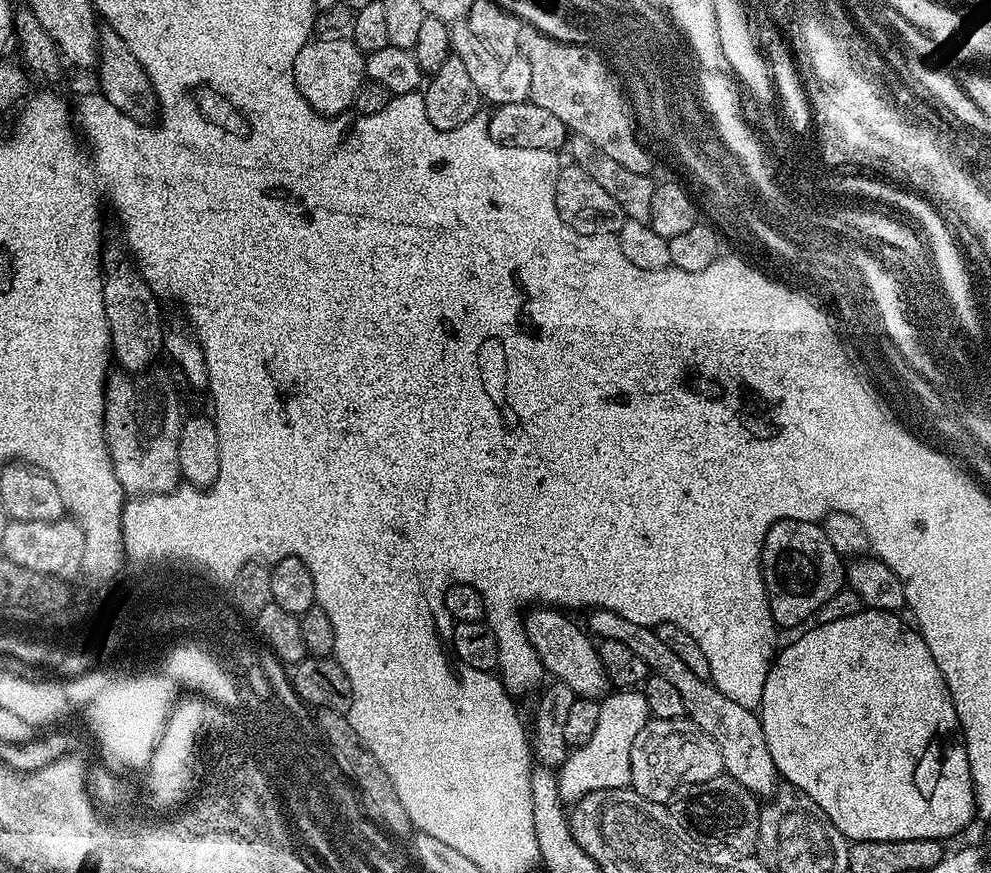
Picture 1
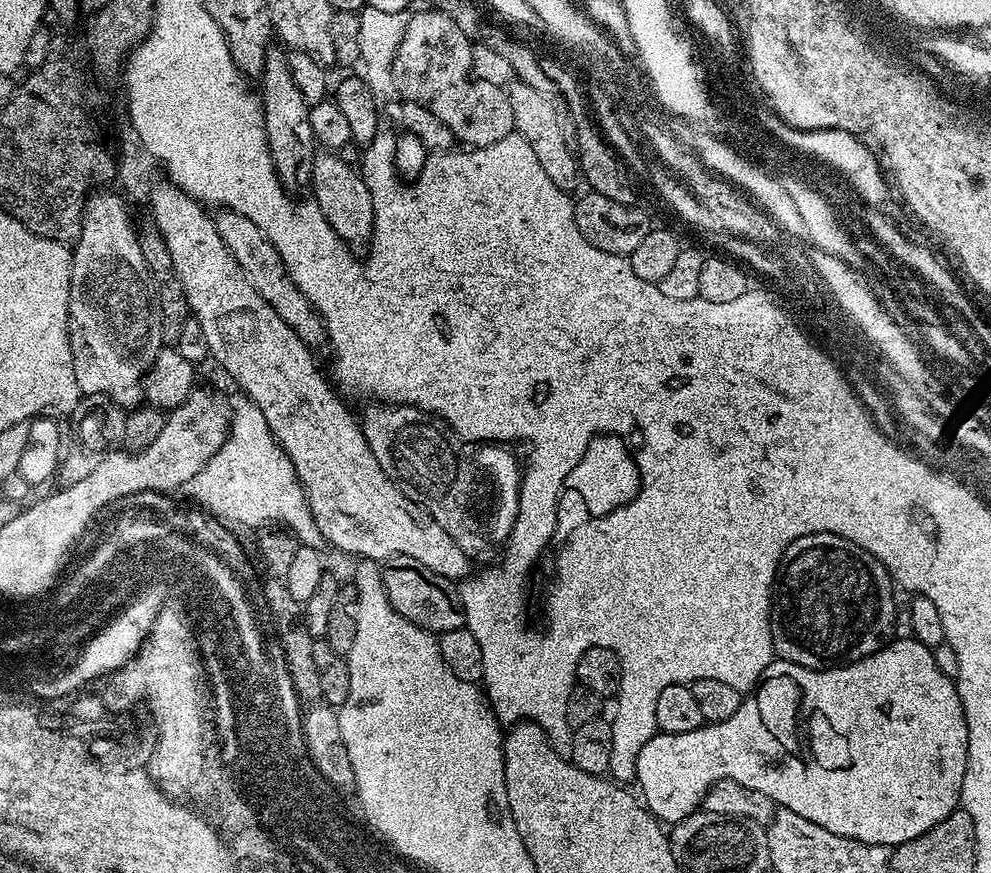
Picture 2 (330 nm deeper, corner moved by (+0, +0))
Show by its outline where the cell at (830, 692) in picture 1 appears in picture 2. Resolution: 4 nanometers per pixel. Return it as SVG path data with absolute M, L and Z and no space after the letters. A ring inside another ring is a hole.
M896 638L892 643L866 658L855 660L852 664L830 668L807 668L789 660L773 659L772 664L766 666L756 687L741 699L738 710L734 710L730 718L717 724L708 724L698 730L690 730L686 734L666 734L657 731L656 735L650 738L650 742L642 746L638 754L635 783L640 784L639 795L642 797L644 807L657 820L668 826L678 823L691 812L697 811L701 807L704 793L710 791L713 784L719 780L733 780L742 786L750 786L750 790L758 790L761 794L766 794L766 798L770 798L773 805L794 810L794 814L802 814L802 818L810 818L810 822L830 830L830 834L861 840L863 844L895 846L910 838L918 838L918 834L926 834L926 830L938 826L938 822L942 822L949 814L957 811L967 761L968 727L955 679L947 677L938 670L933 649L927 648L914 638L911 640Z

